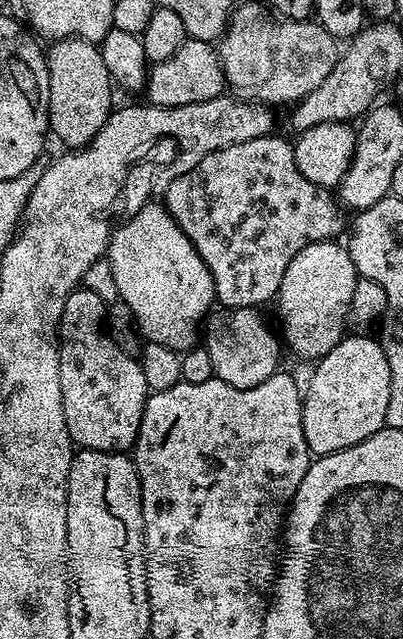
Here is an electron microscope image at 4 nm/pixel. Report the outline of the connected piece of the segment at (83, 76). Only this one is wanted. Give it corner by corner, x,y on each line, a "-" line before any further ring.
66,38
54,42
45,54
47,88
49,89
49,128
65,148
82,148
88,145
107,124
115,109
115,87
103,64
100,49
82,38

